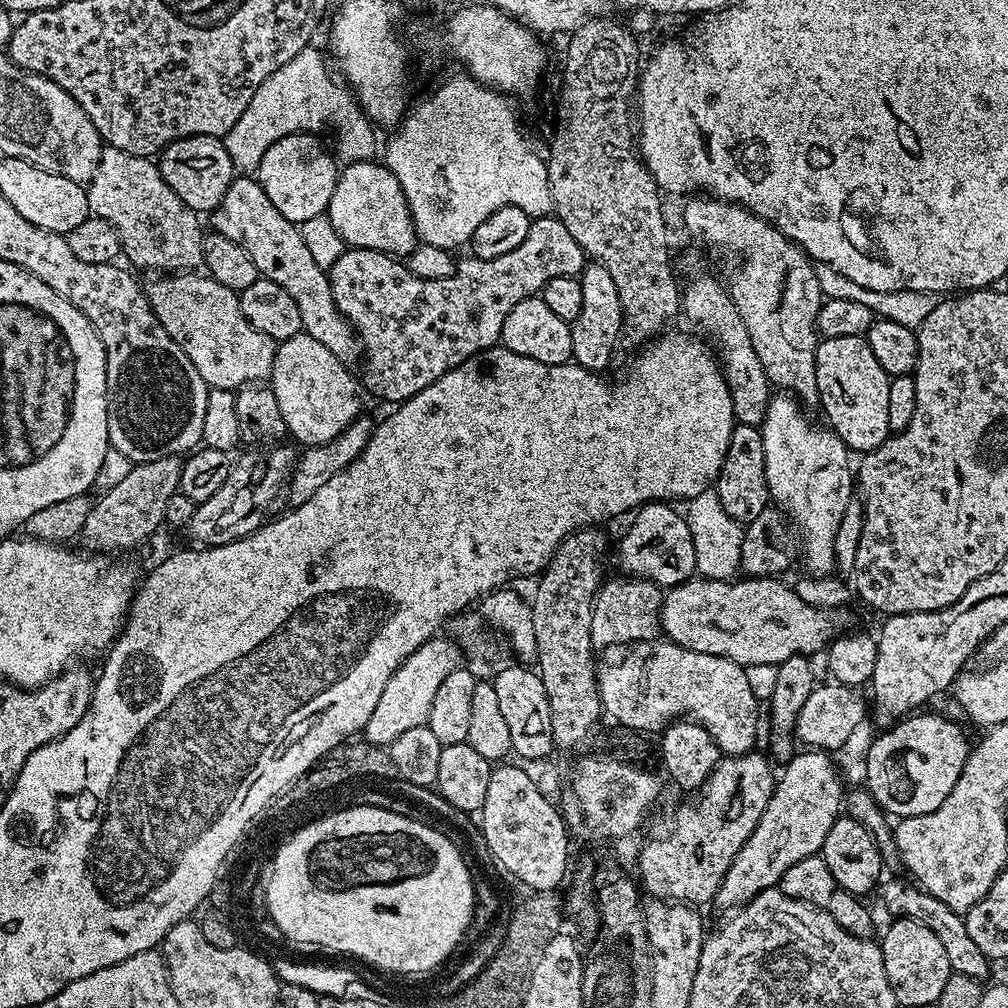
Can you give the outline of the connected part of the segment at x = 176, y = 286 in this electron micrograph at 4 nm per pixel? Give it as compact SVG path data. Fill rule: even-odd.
M164 274L161 280L147 285L151 313L162 330L194 362L209 389L239 390L267 381L274 366L277 341L250 326L246 314L242 314L238 293L207 274L196 275L200 274Z

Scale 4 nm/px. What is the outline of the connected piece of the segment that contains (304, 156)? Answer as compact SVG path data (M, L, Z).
M311 132L286 134L286 138L278 138L278 142L274 142L266 154L262 154L258 169L258 179L262 190L266 190L266 198L274 202L281 216L297 226L315 216L325 215L334 194L338 164L333 153L320 145L320 138Z

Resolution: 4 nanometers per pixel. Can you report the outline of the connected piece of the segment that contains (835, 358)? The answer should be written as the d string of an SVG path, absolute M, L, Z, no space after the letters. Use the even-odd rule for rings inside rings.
M830 337L821 339L816 345L816 395L819 407L824 407L828 415L827 423L833 432L842 438L844 445L853 453L873 452L890 433L890 377L882 366L878 366L878 358L874 358L874 350L870 350L867 339L856 337Z

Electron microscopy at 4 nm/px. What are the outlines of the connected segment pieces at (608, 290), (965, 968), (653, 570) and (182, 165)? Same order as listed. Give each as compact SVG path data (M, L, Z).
M595 262L585 263L578 279L582 286L582 314L578 314L578 318L570 324L572 360L586 370L603 373L616 352L616 343L622 340L622 302L618 302L618 290L614 290L614 278L610 278L606 266Z
M892 880L888 885L886 885L887 883L883 885L883 888L885 887L884 904L888 907L889 917L917 920L922 922L922 926L930 926L930 930L934 930L935 936L941 940L942 947L946 949L946 958L950 958L953 973L969 975L972 979L983 981L984 975L987 974L988 967L990 967L990 961L986 954L979 950L977 943L970 938L965 917L961 913L950 910L950 906L946 906L946 902L938 902L938 898L934 898L934 894L925 892L915 883L907 883Z
M668 502L646 504L631 517L633 520L628 533L614 544L616 564L620 567L617 569L623 575L635 576L637 580L649 580L665 590L693 579L696 563L688 521L672 508L675 507Z
M187 136L181 140L175 140L159 153L158 165L165 184L170 186L182 202L197 214L215 212L234 179L232 159L223 139L218 136Z

